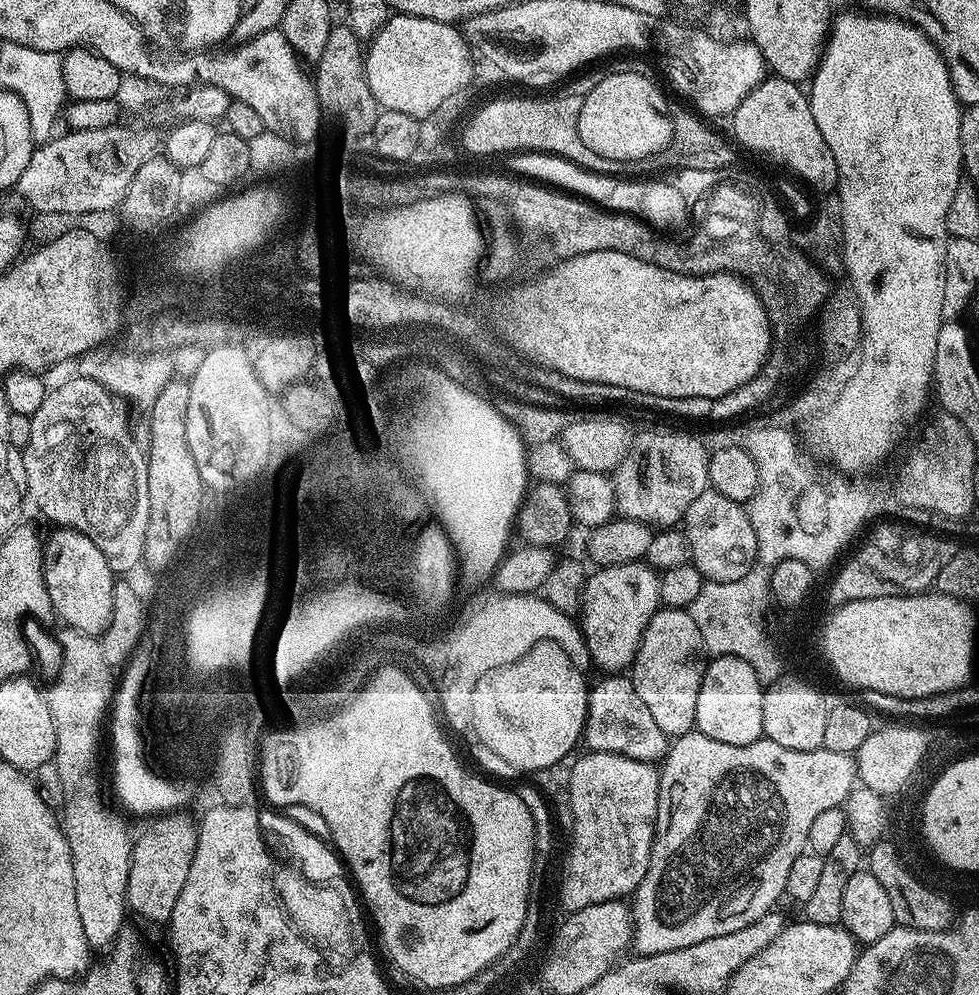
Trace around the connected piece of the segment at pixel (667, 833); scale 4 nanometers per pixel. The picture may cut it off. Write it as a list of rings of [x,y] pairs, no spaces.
[[[695,730],[687,732],[685,736],[677,736],[669,743],[668,755],[662,761],[659,774],[658,814],[650,846],[650,860],[642,882],[630,900],[630,913],[634,921],[634,948],[636,944],[636,952],[641,956],[666,954],[670,950],[682,950],[686,946],[706,942],[706,938],[722,938],[722,934],[734,934],[734,930],[742,930],[755,920],[761,920],[767,912],[773,911],[780,896],[782,900],[785,895],[786,878],[790,876],[794,858],[801,856],[808,848],[808,831],[814,818],[818,818],[822,810],[841,807],[851,794],[857,779],[853,757],[846,754],[838,754],[825,748],[809,752],[786,750],[786,746],[778,746],[778,742],[770,742],[767,738],[750,742],[750,746],[730,746],[726,742],[714,742],[714,738],[706,738],[706,734]]]

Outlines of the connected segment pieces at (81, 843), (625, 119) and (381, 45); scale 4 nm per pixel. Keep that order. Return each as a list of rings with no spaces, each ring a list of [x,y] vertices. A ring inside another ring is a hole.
[[[60,626],[56,640],[60,643],[60,673],[56,681],[46,688],[46,699],[56,735],[56,780],[60,783],[60,796],[64,799],[64,813],[59,813],[58,823],[64,829],[66,842],[70,842],[70,854],[74,862],[74,898],[78,901],[78,918],[82,918],[82,934],[86,934],[89,949],[102,950],[111,945],[126,922],[124,912],[128,908],[128,879],[134,839],[133,833],[128,833],[123,818],[104,801],[104,792],[100,789],[100,739],[105,739],[106,721],[113,705],[113,669],[106,658],[102,658],[97,637]]]
[[[612,72],[604,76],[589,91],[583,93],[582,110],[578,114],[578,132],[582,134],[582,142],[590,146],[602,158],[610,162],[616,160],[644,160],[655,158],[668,148],[672,140],[672,118],[668,111],[670,101],[664,97],[664,92],[648,76],[640,72]]]
[[[392,14],[382,26],[379,35],[367,45],[364,73],[381,109],[398,110],[402,114],[425,118],[437,111],[452,94],[473,83],[472,56],[474,57],[473,49],[464,39],[459,27],[443,24],[441,20]]]

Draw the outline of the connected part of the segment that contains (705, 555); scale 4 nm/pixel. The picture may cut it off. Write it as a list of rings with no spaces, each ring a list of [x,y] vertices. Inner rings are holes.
[[[711,490],[698,494],[698,498],[690,502],[690,510],[686,510],[682,531],[688,540],[690,563],[704,575],[705,581],[725,584],[742,578],[753,567],[756,539],[741,501],[731,500],[726,498],[726,494]]]

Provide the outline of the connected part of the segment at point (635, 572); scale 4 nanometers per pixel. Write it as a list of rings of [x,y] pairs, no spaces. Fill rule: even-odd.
[[[647,563],[619,564],[596,568],[585,579],[578,609],[578,623],[589,646],[591,663],[604,674],[631,669],[650,618],[661,607],[660,577]]]

